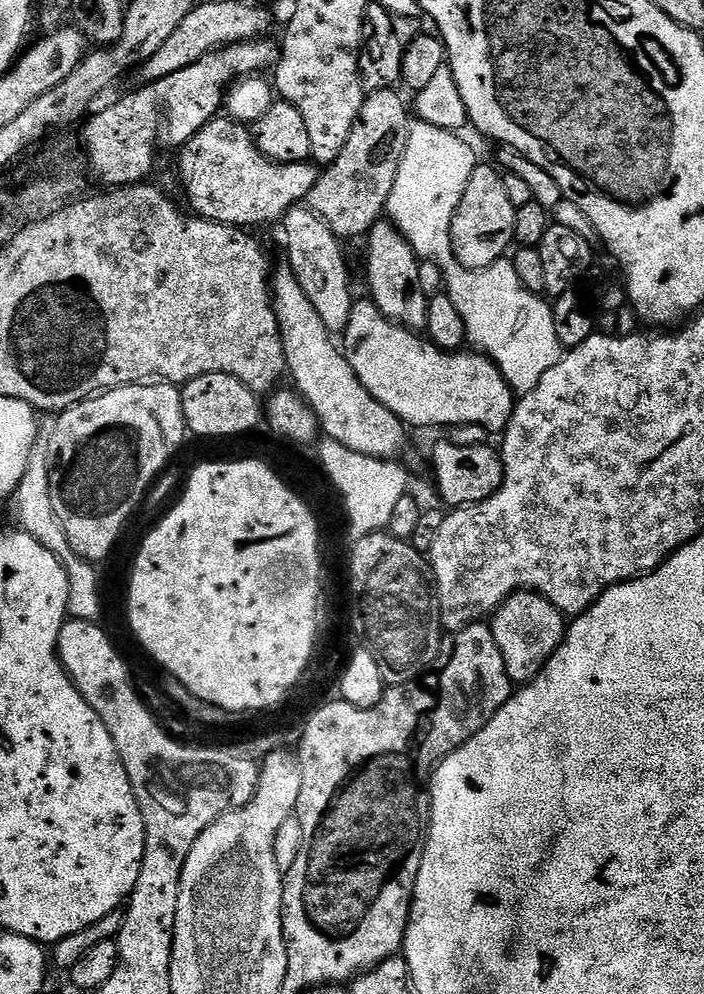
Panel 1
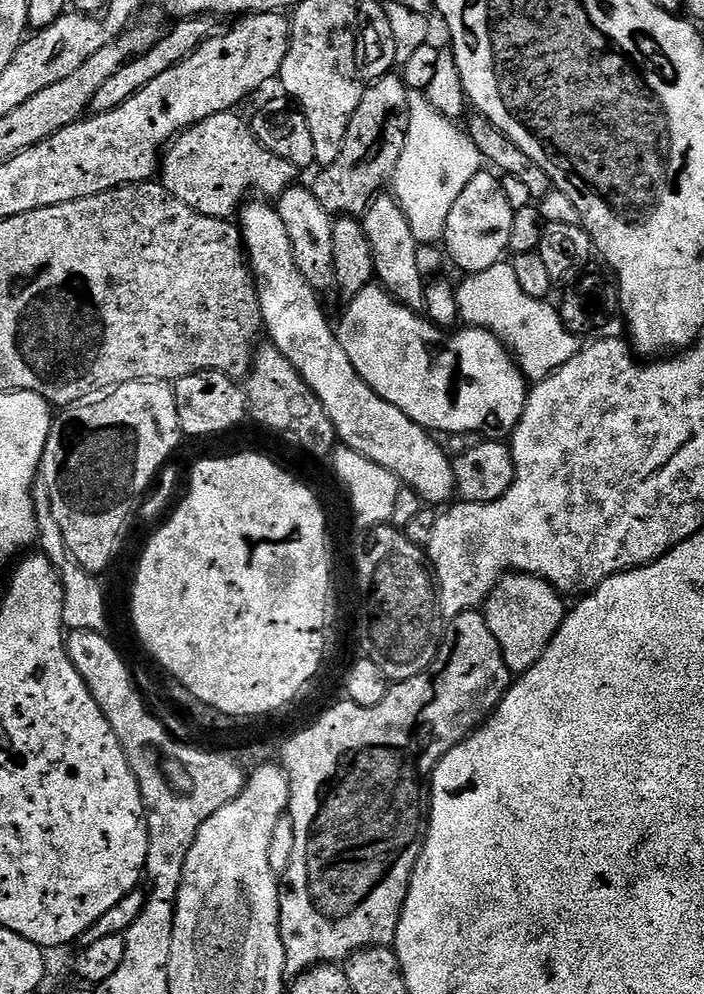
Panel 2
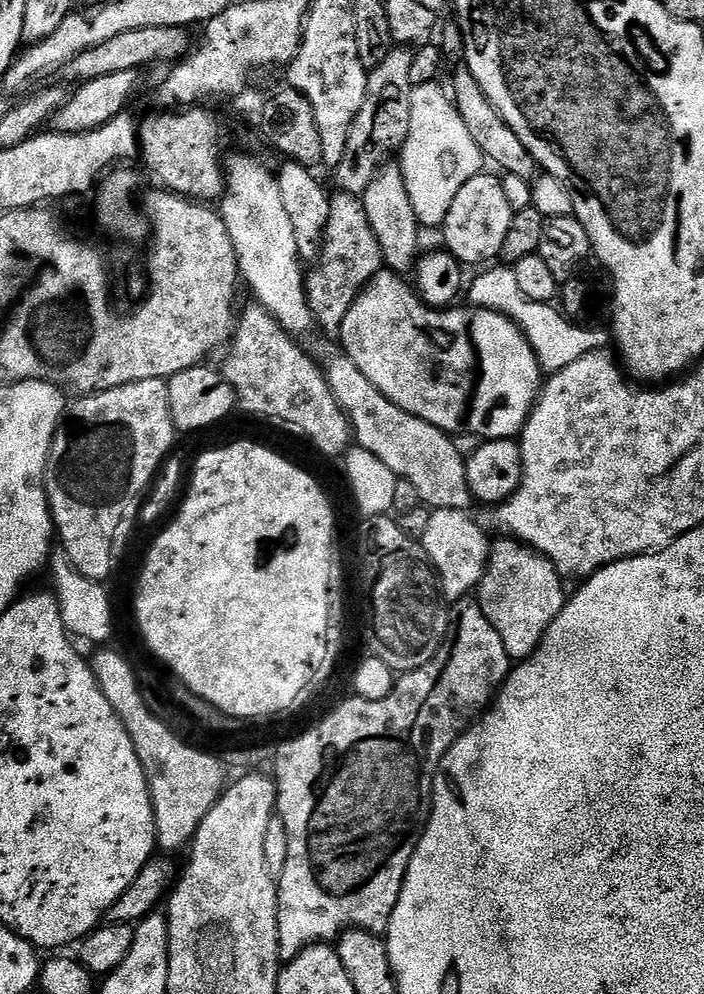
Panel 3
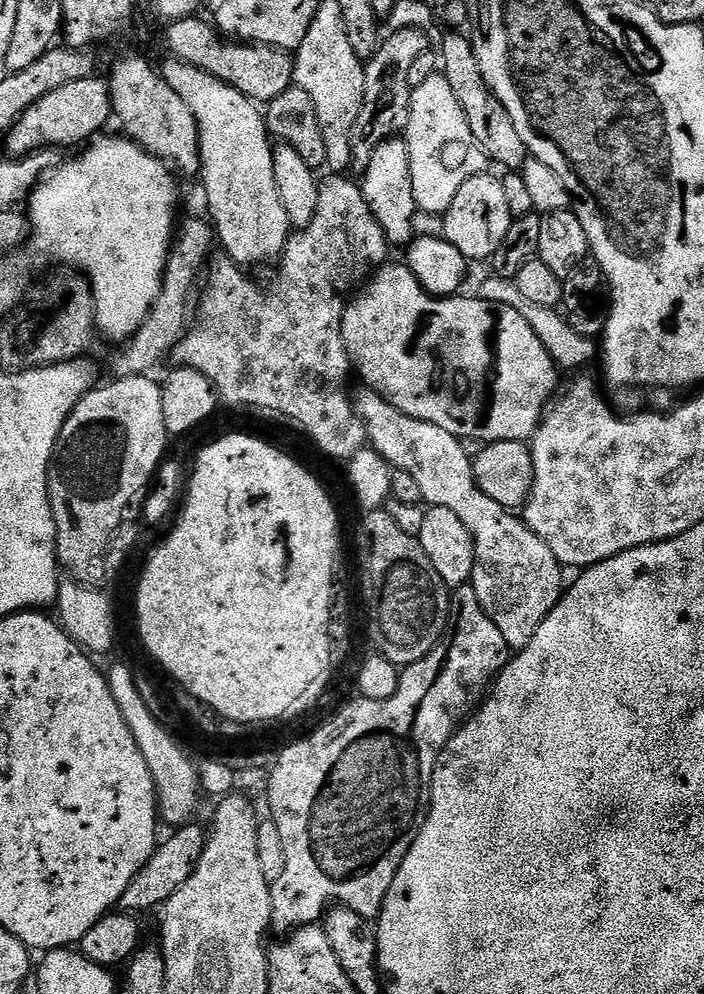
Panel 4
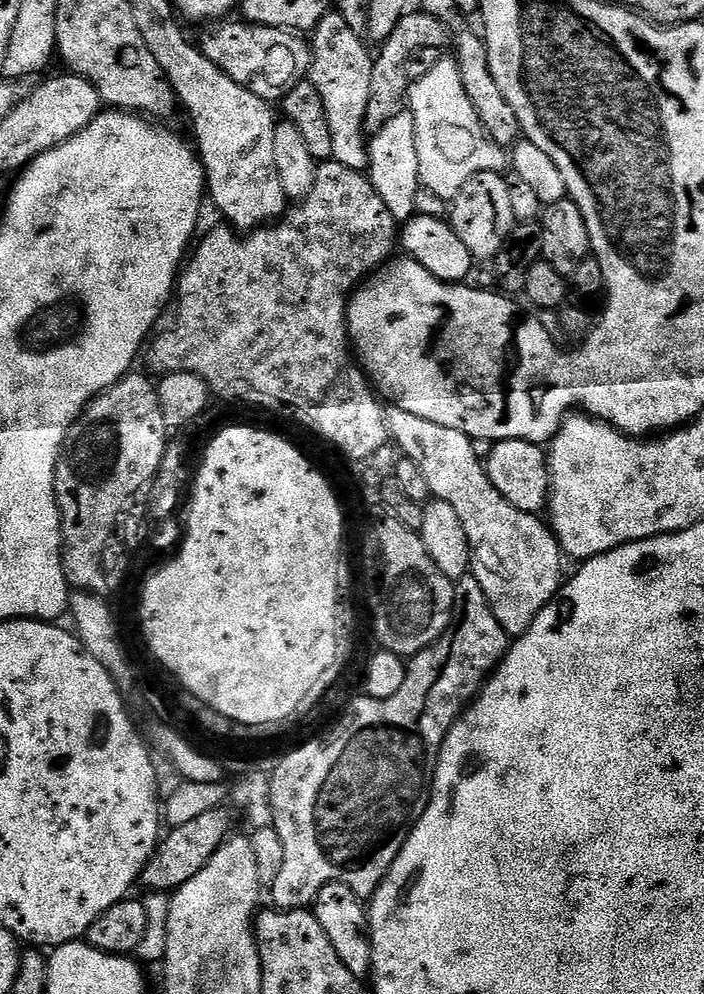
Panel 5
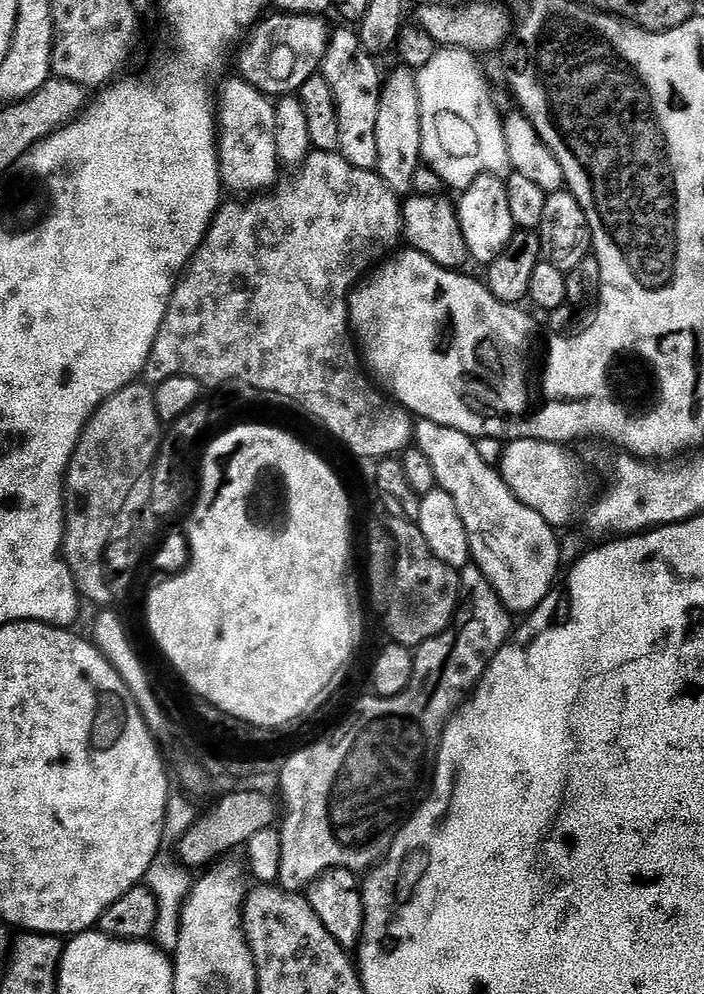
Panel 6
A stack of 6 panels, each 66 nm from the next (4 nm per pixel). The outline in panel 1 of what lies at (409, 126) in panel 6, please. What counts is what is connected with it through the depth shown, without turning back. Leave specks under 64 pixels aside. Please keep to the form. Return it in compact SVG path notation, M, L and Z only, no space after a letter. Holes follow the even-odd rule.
M381 218L372 227L366 237L368 243L368 288L372 303L376 304L387 320L411 328L420 334L428 327L427 294L422 292L418 282L418 270L421 259L410 246L410 242L397 230L395 224L387 218Z

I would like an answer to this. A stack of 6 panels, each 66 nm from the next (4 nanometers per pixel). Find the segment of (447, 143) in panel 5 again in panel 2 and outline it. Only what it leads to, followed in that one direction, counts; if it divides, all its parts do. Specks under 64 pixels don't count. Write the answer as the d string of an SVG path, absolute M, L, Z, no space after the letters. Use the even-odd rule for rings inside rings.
M409 91L408 101L410 126L406 146L402 150L402 158L398 158L396 174L390 184L393 189L396 187L396 201L410 222L414 238L421 245L434 244L443 241L450 206L458 202L458 194L466 190L470 178L481 172L482 157L467 131L457 121L448 120L441 112L434 110L424 92Z

